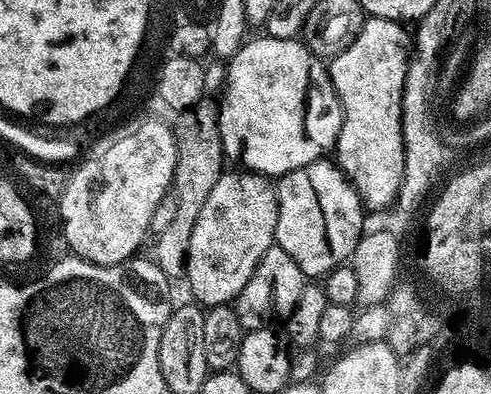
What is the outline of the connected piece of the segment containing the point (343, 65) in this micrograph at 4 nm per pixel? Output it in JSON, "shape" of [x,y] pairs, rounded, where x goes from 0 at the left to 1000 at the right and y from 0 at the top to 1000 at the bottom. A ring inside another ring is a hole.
{"shape":[[[747,43],[733,81],[721,94],[709,122],[670,150],[670,188],[682,244],[699,279],[699,315],[690,330],[690,353],[678,376],[690,391],[686,421],[709,454],[715,472],[739,510],[749,538],[772,536],[807,513],[821,459],[825,429],[825,378],[821,376],[821,208],[833,157],[833,89],[823,61],[792,53],[784,43]]]}

